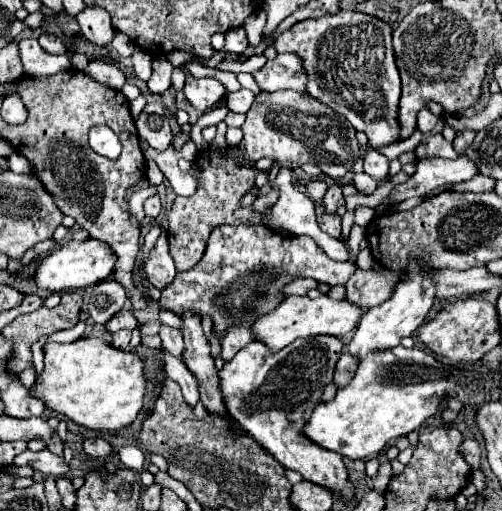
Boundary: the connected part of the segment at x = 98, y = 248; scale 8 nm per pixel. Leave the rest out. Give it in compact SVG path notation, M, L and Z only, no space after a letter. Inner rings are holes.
M71 239L63 245L59 245L51 255L41 259L33 279L39 289L51 291L51 293L83 289L83 287L95 285L97 281L107 279L113 273L113 265L115 265L115 253L103 241L95 241L95 239L75 241L75 239Z

